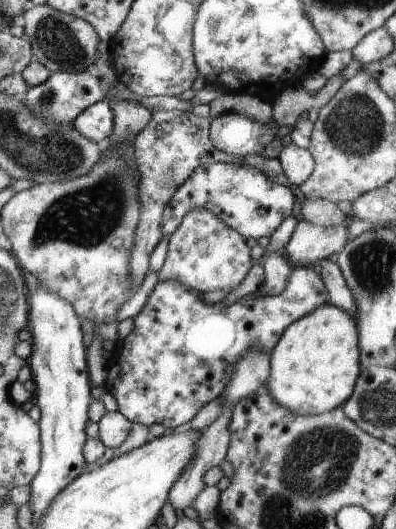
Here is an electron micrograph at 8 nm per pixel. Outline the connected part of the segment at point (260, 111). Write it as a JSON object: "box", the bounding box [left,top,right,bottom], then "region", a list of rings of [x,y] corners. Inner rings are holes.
{"box":[208,92,272,124],"region":[[[222,92],[217,98],[209,102],[208,120],[226,113],[237,114],[240,120],[266,124],[271,120],[272,107],[270,102],[245,93]]]}

